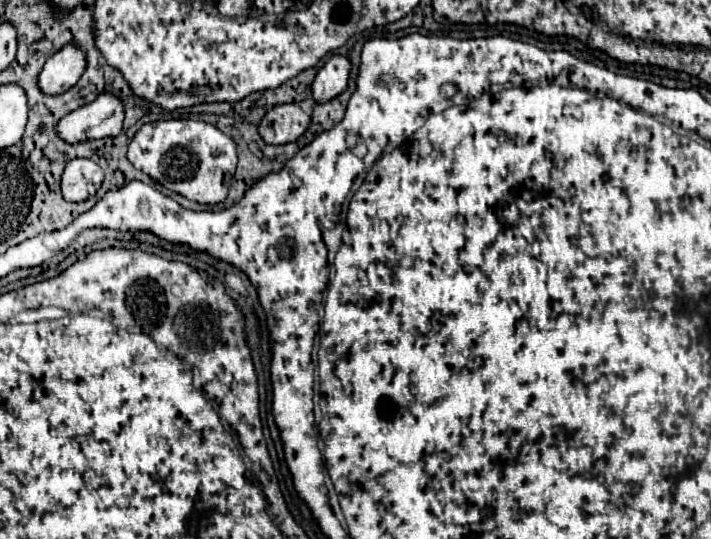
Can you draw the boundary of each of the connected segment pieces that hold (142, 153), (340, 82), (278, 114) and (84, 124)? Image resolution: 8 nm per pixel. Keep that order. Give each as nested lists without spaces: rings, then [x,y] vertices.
[[[168,119],[144,123],[128,145],[128,159],[168,191],[198,203],[220,203],[236,169],[234,141],[210,123],[194,119]]]
[[[332,55],[326,65],[316,73],[312,83],[312,97],[316,103],[328,103],[338,97],[346,85],[350,75],[350,61],[342,55]]]
[[[296,103],[276,105],[258,125],[260,137],[268,145],[284,145],[296,141],[308,129],[310,117]]]
[[[100,93],[92,103],[76,109],[74,113],[68,113],[58,123],[58,135],[70,143],[116,137],[122,131],[122,123],[122,99],[112,93]]]

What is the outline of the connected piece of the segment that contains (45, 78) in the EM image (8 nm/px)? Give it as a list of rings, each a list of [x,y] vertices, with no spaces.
[[[66,43],[60,51],[48,57],[38,85],[48,95],[60,95],[74,87],[86,71],[86,55],[76,43]]]

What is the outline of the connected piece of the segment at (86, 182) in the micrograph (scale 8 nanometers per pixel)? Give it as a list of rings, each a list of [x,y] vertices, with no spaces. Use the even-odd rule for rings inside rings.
[[[76,157],[68,161],[62,175],[62,195],[66,201],[84,201],[102,185],[104,173],[92,159]]]

